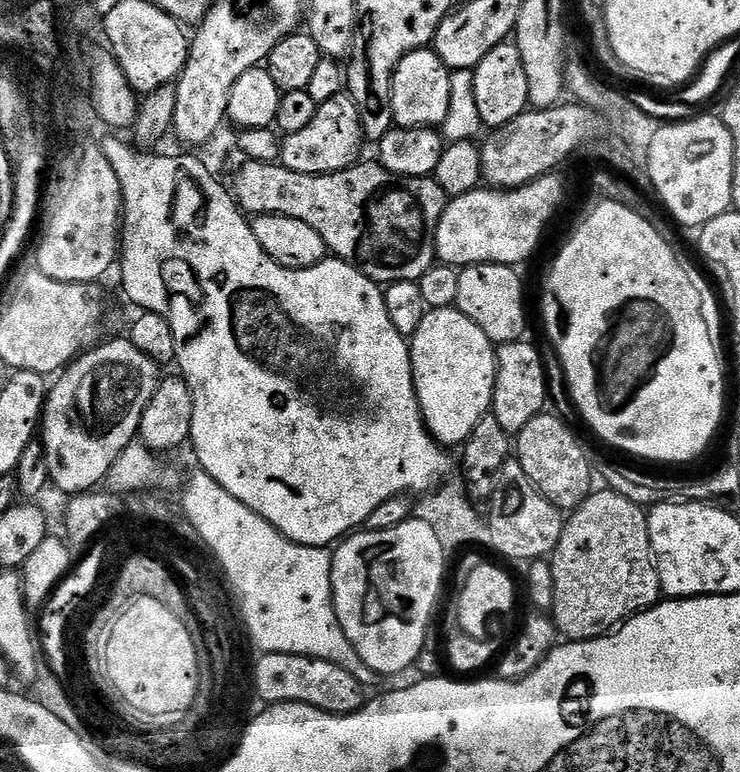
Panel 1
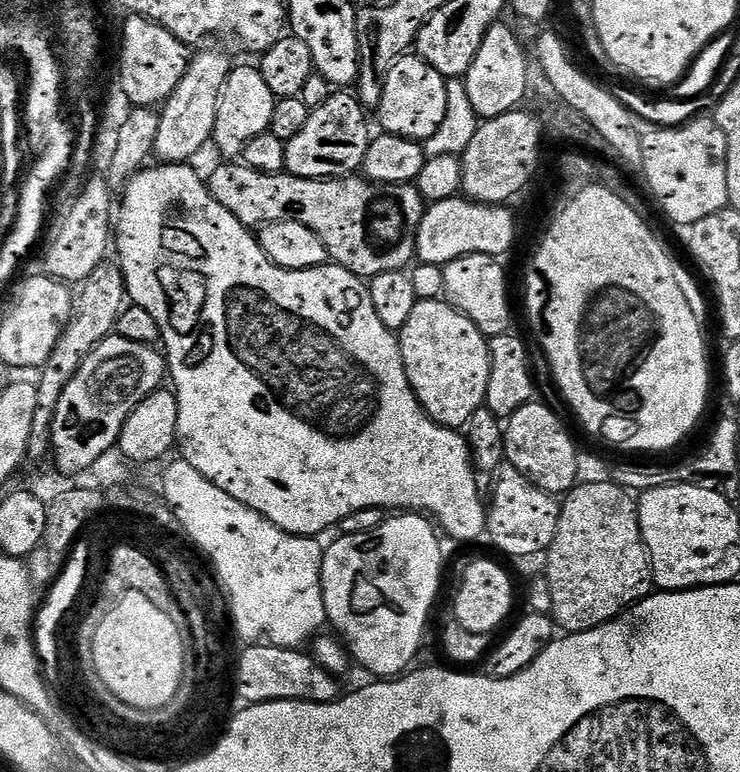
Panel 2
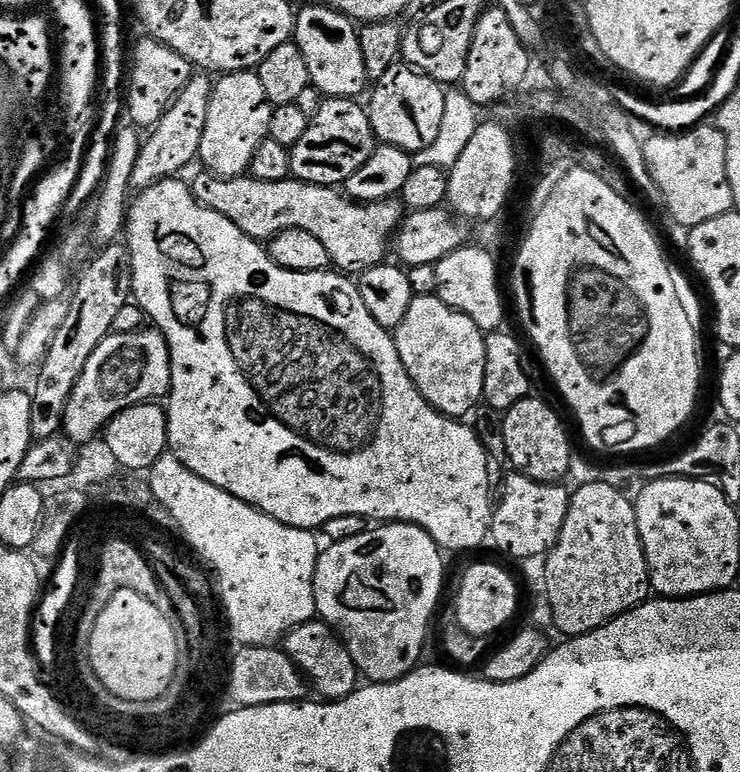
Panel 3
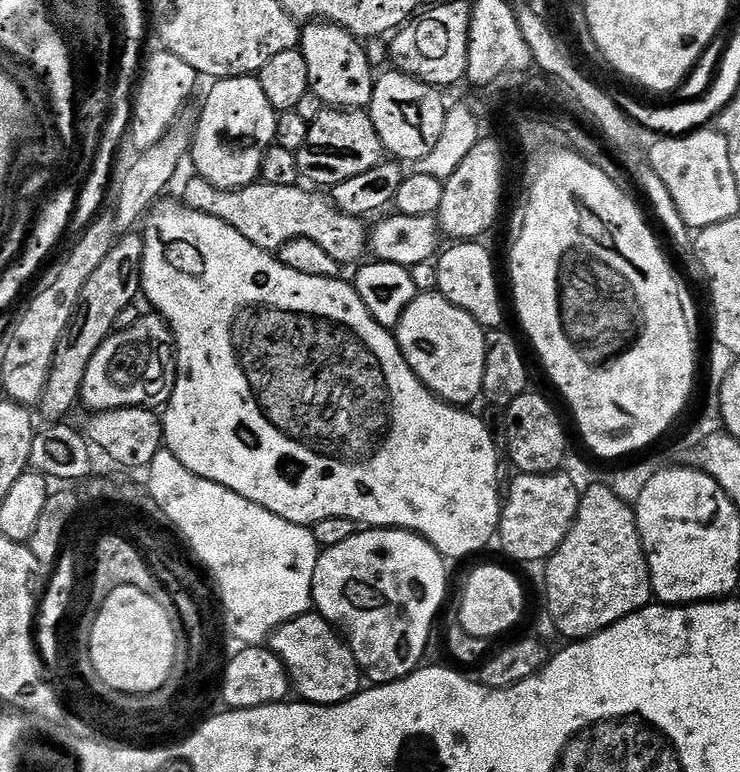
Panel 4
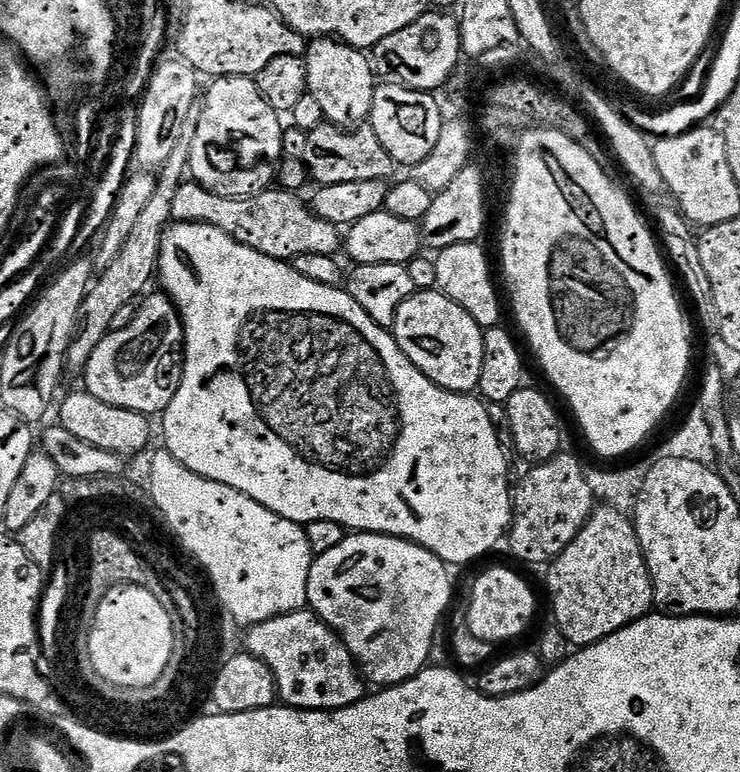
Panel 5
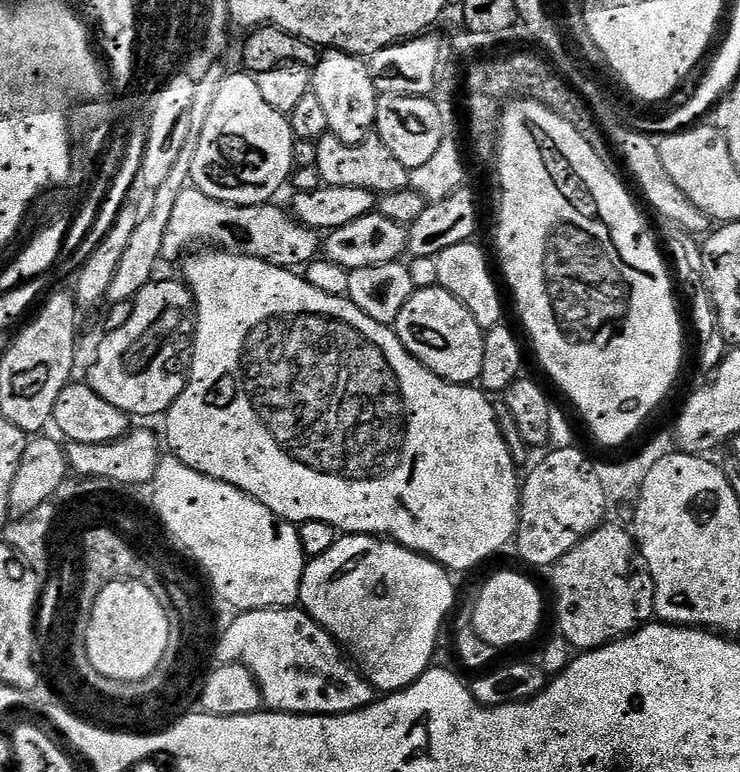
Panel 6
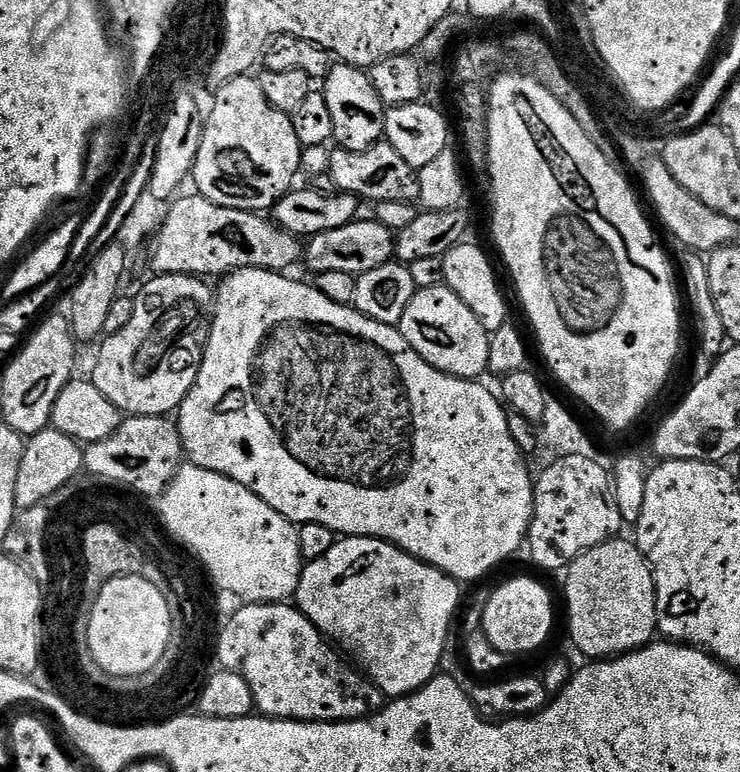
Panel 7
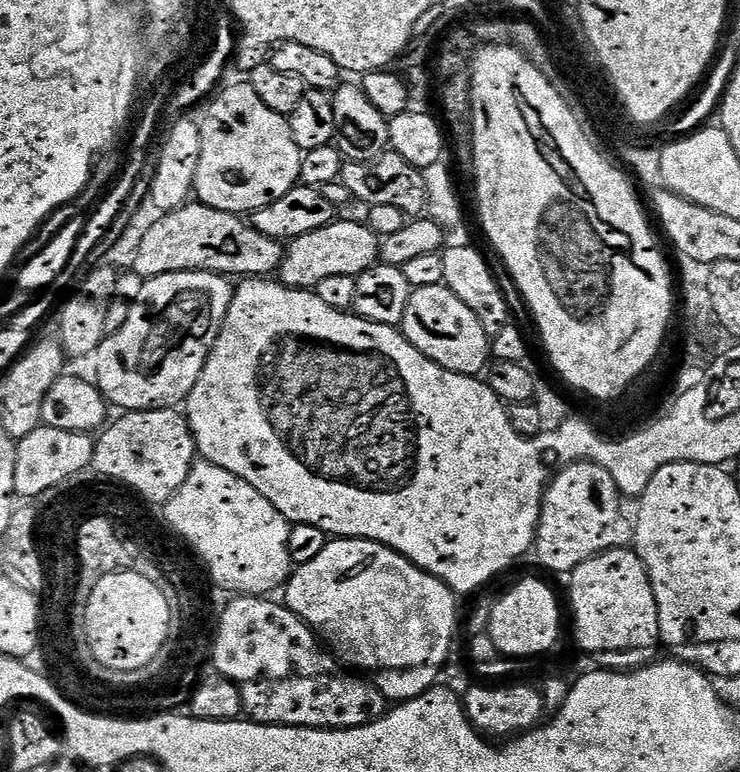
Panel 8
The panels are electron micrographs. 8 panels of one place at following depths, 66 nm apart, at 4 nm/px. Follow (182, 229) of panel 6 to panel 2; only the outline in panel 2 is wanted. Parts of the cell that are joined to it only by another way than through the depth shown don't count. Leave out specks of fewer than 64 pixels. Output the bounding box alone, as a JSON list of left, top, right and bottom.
[207,162,426,278]

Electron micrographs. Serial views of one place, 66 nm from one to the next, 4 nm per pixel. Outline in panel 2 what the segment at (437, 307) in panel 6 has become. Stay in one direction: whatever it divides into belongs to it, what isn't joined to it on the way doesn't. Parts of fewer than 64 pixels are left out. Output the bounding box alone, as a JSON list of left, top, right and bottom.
[398,299,490,429]

